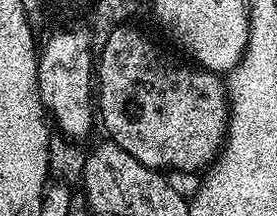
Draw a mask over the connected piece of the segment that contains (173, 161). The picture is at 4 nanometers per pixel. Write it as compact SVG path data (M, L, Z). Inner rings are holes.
M118 25L98 51L94 83L98 88L98 119L108 130L107 138L117 143L142 165L164 173L184 170L200 173L216 162L228 134L228 93L221 76L191 62L183 63L156 43L151 43L132 25Z

